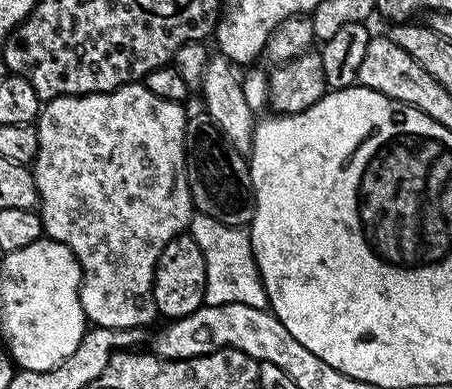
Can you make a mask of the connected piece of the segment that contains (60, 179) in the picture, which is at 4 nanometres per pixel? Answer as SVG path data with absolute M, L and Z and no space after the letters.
M140 81L127 83L124 87L97 95L63 95L57 99L47 100L43 104L40 118L35 124L38 133L38 153L34 162L30 164L31 173L40 194L38 204L40 220L44 222L44 235L59 243L65 243L78 261L81 274L80 300L85 320L89 324L113 329L147 328L148 323L158 319L152 292L154 269L158 265L158 257L162 257L162 249L166 249L171 239L189 230L194 214L192 194L188 188L188 175L184 171L184 130L188 124L188 115L184 109L186 109L184 103L162 101L162 97L154 97L154 93L150 93L150 89L146 89Z

